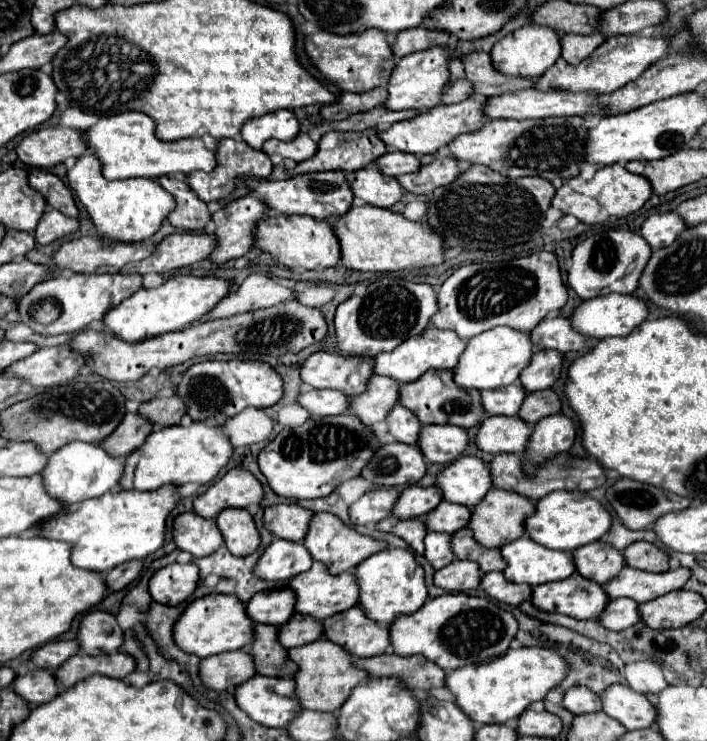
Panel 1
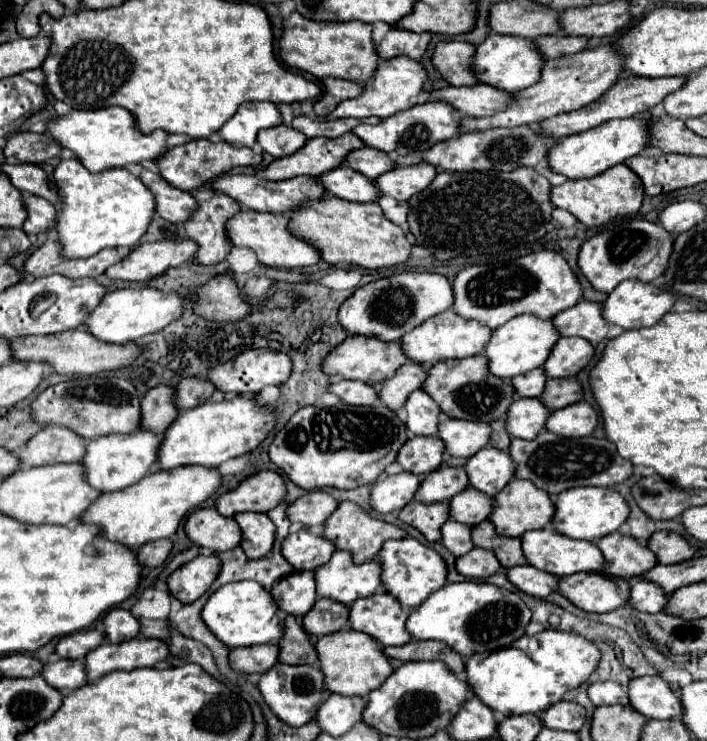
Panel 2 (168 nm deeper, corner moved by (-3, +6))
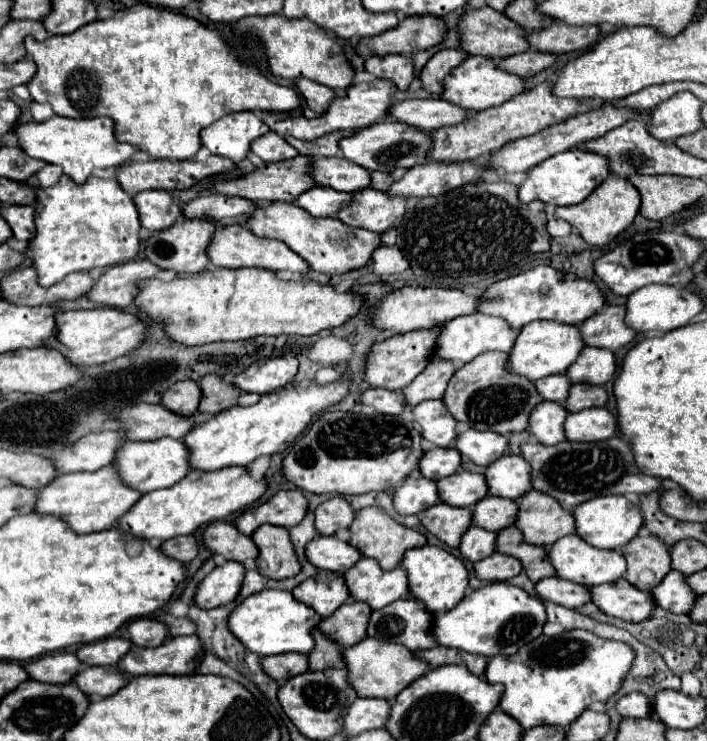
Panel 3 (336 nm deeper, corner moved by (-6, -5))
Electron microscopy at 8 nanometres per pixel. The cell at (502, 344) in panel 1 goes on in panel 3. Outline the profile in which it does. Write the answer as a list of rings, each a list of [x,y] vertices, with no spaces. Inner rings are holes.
[[[539,320],[523,326],[519,338],[515,340],[515,348],[509,354],[509,366],[511,372],[519,376],[527,376],[529,380],[539,380],[551,374],[561,374],[565,372],[581,354],[585,342],[579,332],[579,326],[573,324],[563,324],[555,320]]]

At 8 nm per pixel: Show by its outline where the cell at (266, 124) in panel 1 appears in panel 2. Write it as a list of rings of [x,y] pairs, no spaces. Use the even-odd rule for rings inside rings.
[[[244,103],[236,111],[236,115],[220,129],[224,141],[232,145],[252,147],[256,143],[256,135],[262,129],[278,127],[282,123],[282,115],[276,103]]]

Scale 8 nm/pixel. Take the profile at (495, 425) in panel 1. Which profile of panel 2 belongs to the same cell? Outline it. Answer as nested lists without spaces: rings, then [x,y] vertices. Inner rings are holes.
[[[516,399],[506,417],[506,433],[518,439],[532,439],[546,425],[548,411],[538,399]]]

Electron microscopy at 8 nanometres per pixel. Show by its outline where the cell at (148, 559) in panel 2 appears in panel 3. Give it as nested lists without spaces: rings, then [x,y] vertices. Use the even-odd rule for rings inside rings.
[[[187,534],[187,536],[177,536],[177,538],[171,538],[171,540],[165,540],[161,544],[161,550],[175,558],[175,560],[181,560],[181,562],[191,562],[195,556],[197,556],[197,540],[193,534]]]

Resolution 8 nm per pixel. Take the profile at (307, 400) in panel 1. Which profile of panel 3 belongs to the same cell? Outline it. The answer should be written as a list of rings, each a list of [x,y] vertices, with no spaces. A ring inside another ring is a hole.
[[[369,388],[363,394],[363,404],[369,404],[383,414],[401,414],[407,406],[405,396],[401,392],[391,392],[383,388]]]

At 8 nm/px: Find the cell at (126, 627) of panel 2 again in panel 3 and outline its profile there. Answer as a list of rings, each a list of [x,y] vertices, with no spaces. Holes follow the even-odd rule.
[[[137,618],[129,624],[129,638],[135,646],[159,646],[169,638],[169,628],[155,618]]]

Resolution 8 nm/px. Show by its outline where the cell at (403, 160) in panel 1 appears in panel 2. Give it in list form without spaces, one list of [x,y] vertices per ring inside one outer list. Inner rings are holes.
[[[362,147],[362,149],[352,151],[346,157],[344,165],[364,173],[370,179],[376,179],[382,173],[388,173],[388,171],[392,171],[396,167],[394,159],[388,153],[384,153],[380,149],[374,149],[374,147]]]

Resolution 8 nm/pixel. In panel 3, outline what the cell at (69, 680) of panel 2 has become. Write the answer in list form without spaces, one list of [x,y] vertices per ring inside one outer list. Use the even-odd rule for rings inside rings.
[[[89,666],[77,674],[73,680],[89,698],[105,698],[121,690],[129,676],[117,670],[117,666]]]

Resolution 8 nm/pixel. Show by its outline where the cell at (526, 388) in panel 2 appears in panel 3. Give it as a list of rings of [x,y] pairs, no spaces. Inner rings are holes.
[[[559,374],[559,376],[547,376],[543,380],[537,380],[535,382],[535,388],[539,390],[539,394],[545,398],[545,400],[553,400],[553,402],[559,402],[563,404],[569,396],[569,388],[571,388],[571,380],[565,376],[565,374]]]

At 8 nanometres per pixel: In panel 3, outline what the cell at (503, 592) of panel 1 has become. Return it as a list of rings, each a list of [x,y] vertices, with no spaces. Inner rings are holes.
[[[547,578],[537,582],[537,594],[543,600],[551,600],[555,604],[563,604],[567,608],[579,608],[587,602],[591,602],[591,592],[587,586],[575,584],[565,578]]]

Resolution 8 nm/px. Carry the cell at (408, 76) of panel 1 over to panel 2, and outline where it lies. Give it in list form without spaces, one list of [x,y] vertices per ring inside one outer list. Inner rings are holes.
[[[394,57],[394,59],[384,59],[380,61],[378,69],[376,69],[376,77],[364,87],[364,93],[352,101],[344,101],[338,105],[338,109],[334,109],[327,120],[339,119],[345,117],[390,117],[398,111],[406,111],[410,107],[414,107],[412,99],[418,97],[424,91],[426,85],[426,69],[420,61],[414,61],[410,57]]]

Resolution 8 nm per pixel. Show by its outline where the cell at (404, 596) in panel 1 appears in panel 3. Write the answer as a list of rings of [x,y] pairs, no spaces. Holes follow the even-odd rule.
[[[421,546],[421,548],[407,550],[401,566],[409,572],[411,596],[415,596],[423,604],[427,604],[427,608],[435,614],[447,612],[453,606],[457,606],[463,600],[465,590],[469,586],[469,572],[467,572],[463,560],[455,558],[453,554],[445,552],[439,546]]]

